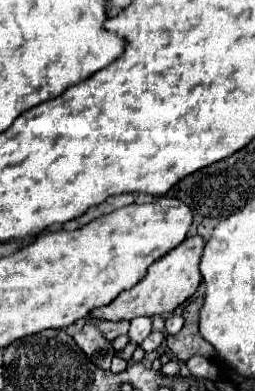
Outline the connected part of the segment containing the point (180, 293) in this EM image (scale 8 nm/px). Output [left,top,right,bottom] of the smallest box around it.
[89,236,205,320]

